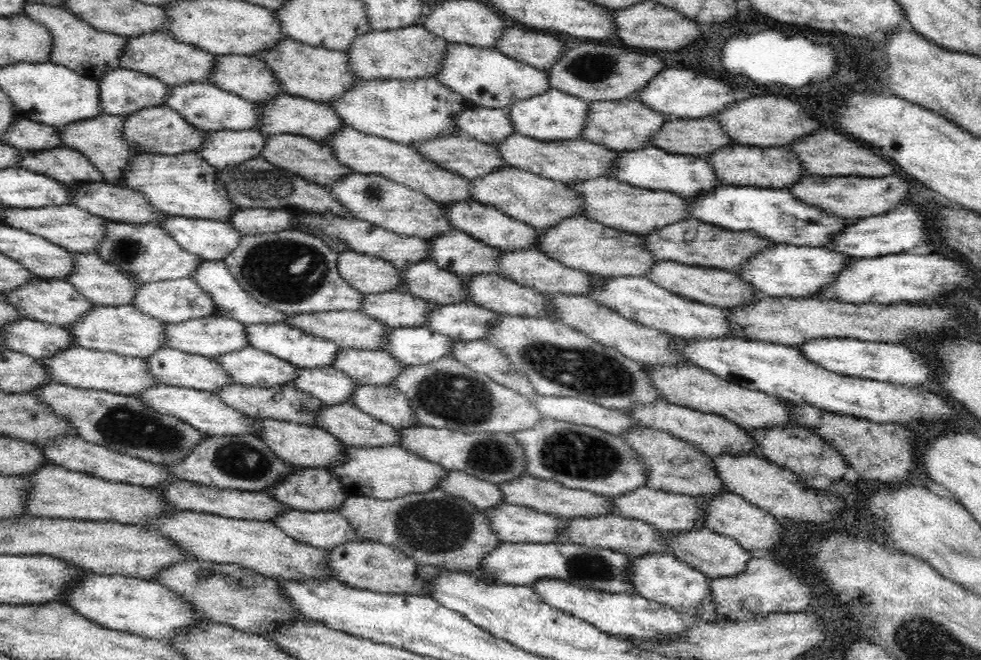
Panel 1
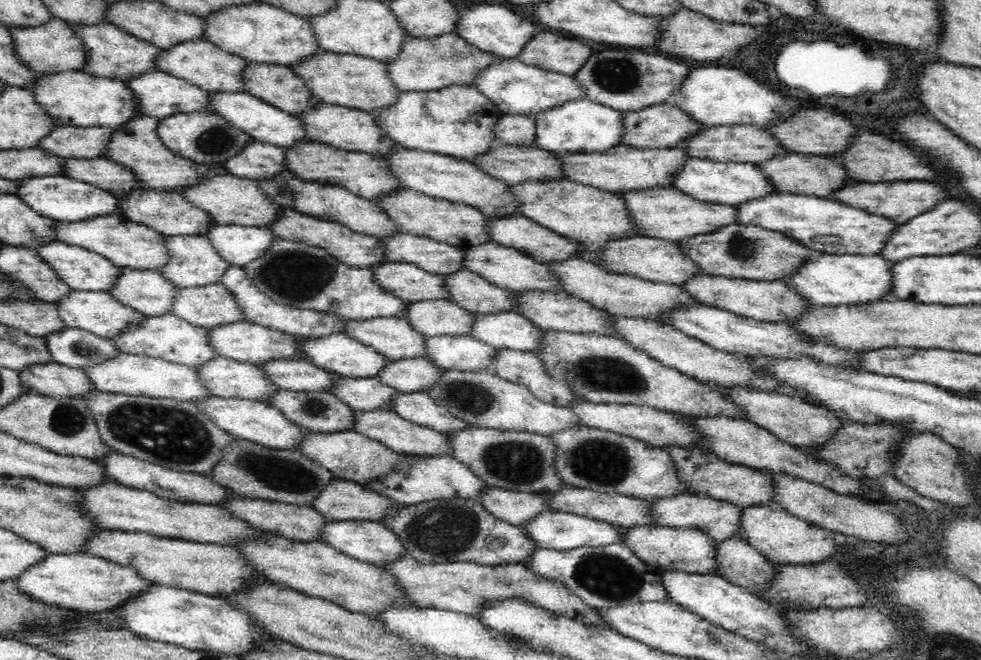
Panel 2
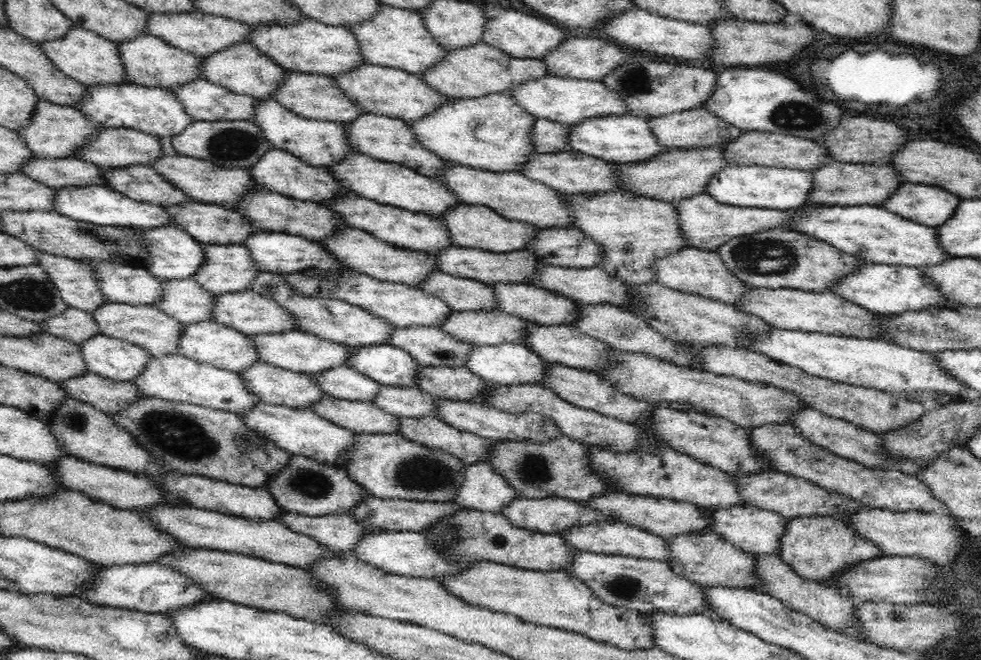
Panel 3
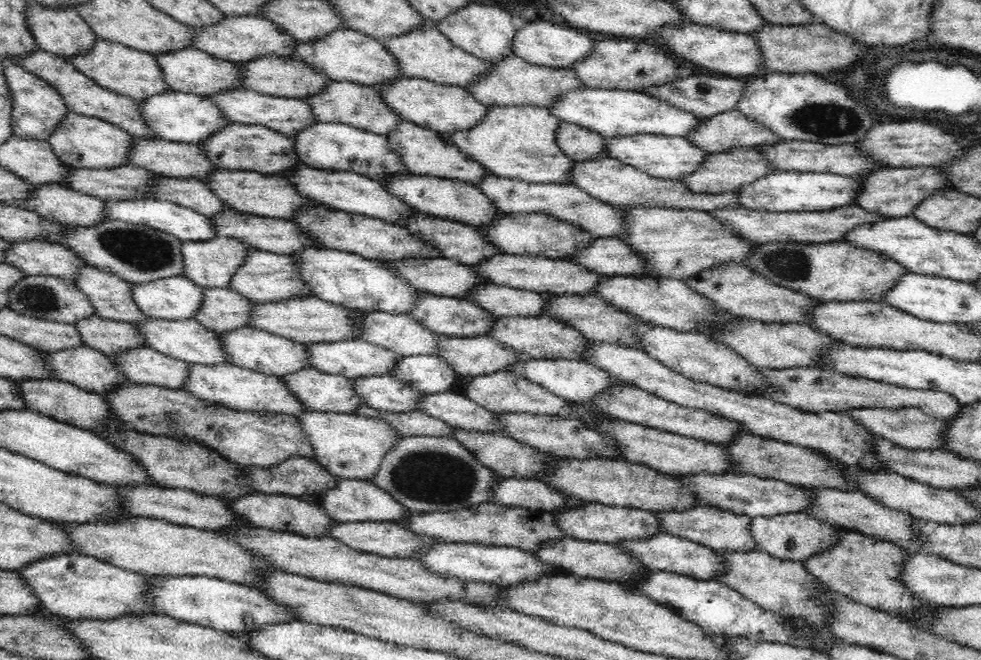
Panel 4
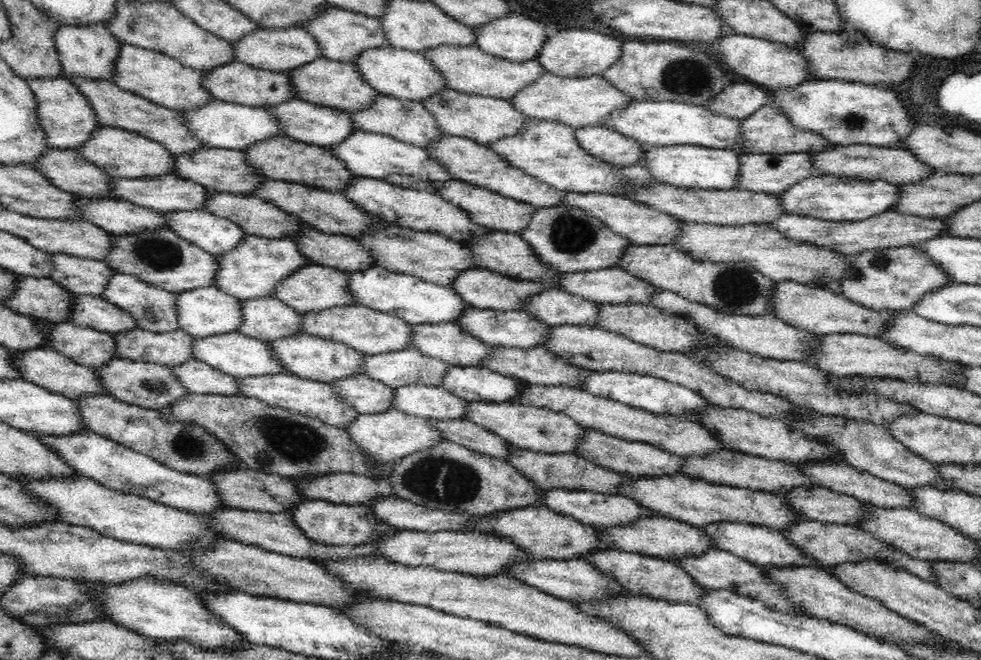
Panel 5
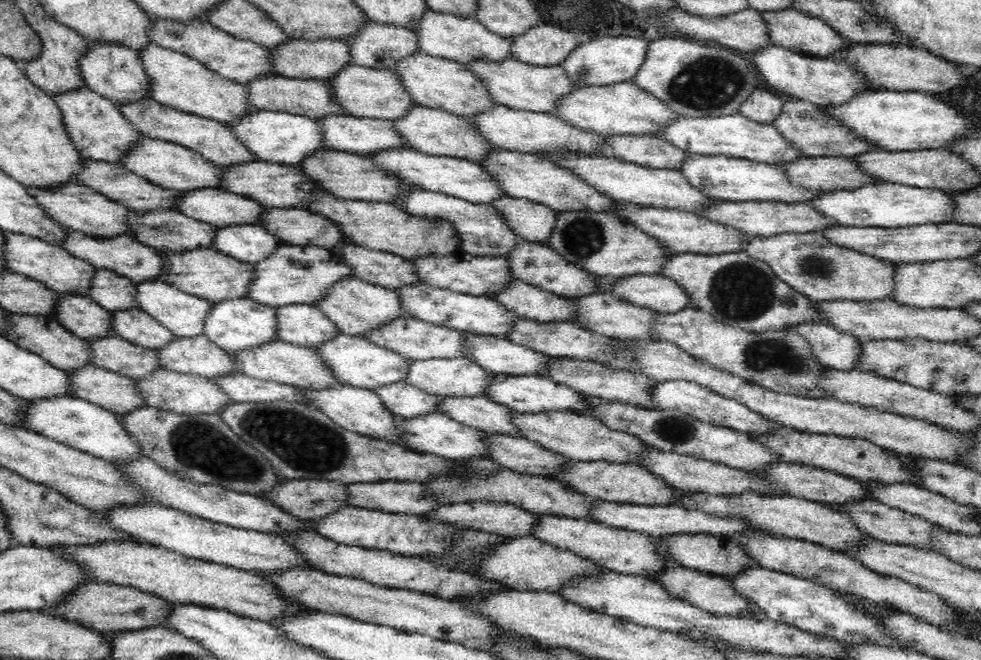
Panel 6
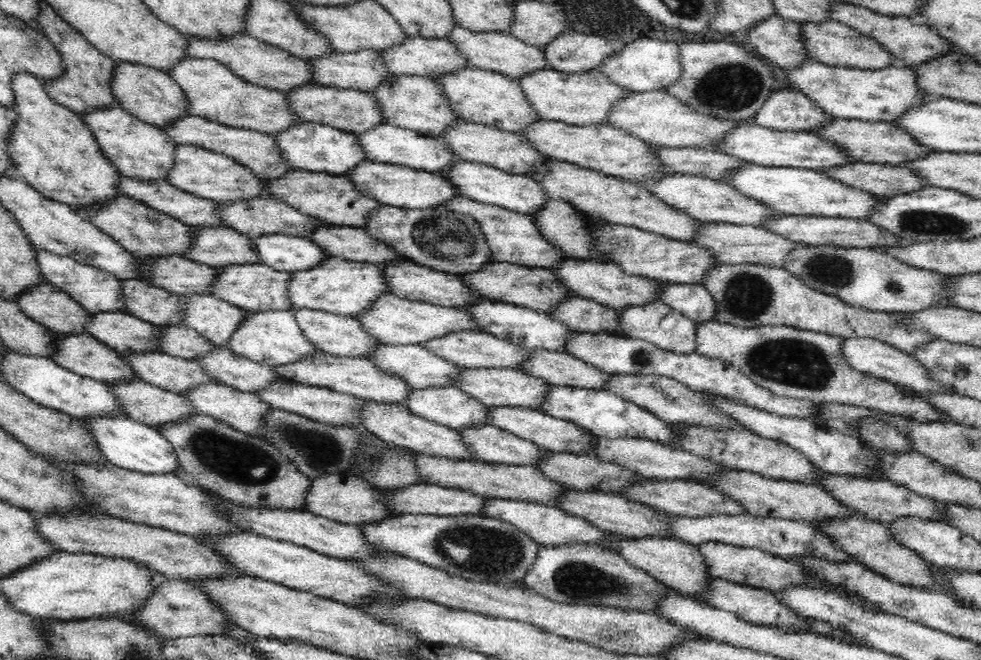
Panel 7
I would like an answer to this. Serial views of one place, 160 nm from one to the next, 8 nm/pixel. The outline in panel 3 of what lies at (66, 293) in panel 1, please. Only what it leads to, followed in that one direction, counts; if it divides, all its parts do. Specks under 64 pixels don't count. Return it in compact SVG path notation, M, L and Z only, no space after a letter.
M108 301L94 309L91 315L98 325L101 335L138 345L157 357L177 354L179 340L185 327L179 320L150 305L133 305Z

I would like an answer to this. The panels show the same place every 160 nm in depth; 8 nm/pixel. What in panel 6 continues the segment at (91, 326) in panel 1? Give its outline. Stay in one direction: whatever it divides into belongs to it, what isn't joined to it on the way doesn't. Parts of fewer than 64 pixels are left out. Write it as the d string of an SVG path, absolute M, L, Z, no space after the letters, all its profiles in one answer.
M336 335L333 339L317 344L313 349L340 383L363 390L372 391L377 387L405 381L410 372L410 358L400 356L389 348L382 348L361 336Z

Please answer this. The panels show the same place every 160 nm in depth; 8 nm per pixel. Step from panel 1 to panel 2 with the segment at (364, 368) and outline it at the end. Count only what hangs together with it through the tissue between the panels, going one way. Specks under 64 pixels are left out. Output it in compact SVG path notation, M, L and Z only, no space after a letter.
M424 357L388 361L378 373L380 383L402 392L428 392L440 384L444 369Z

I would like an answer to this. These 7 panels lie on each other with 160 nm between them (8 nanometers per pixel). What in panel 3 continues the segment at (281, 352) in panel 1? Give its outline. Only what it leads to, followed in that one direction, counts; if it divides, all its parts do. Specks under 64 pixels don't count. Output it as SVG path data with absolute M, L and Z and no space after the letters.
M388 344L359 346L351 352L347 368L370 377L380 385L418 388L418 372L422 368L405 350Z

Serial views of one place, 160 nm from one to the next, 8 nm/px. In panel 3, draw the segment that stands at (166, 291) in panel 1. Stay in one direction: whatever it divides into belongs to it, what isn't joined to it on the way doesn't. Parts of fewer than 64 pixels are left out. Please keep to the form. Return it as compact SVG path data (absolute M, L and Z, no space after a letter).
M251 290L225 292L217 295L211 316L213 316L211 320L214 322L224 324L228 328L233 328L246 335L300 331L297 330L297 322L293 318L293 314L287 314L277 302L268 300L265 296Z

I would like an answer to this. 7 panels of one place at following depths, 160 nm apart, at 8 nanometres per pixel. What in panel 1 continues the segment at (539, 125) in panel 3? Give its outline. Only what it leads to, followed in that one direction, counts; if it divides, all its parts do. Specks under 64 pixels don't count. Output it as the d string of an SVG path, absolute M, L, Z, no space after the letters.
M480 105L464 107L455 118L455 126L465 136L492 145L499 143L509 134L516 133L513 122L502 109Z

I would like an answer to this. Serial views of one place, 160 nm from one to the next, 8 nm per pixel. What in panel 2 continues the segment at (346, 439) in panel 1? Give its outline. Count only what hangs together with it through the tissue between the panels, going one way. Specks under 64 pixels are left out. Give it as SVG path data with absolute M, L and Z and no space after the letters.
M389 410L356 411L354 412L354 422L351 427L352 431L360 433L370 438L370 440L376 440L394 452L426 456L449 456L450 453L449 434L442 434L421 424L414 424L409 420L404 420L398 414Z

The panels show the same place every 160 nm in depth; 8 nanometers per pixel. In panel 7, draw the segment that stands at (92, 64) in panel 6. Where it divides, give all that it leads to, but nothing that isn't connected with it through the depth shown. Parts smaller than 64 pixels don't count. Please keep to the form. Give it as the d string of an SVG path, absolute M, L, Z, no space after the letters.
M114 61L111 91L118 106L140 120L162 128L180 115L192 115L187 110L187 98L177 82L166 72L138 63Z

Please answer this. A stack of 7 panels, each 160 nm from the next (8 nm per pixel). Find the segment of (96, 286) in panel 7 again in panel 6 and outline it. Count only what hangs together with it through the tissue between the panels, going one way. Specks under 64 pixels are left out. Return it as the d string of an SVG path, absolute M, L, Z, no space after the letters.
M3 231L3 235L5 238L3 258L5 258L7 268L32 280L37 280L58 293L76 293L89 297L90 281L97 269L96 266L72 256L63 247L36 237L8 231Z

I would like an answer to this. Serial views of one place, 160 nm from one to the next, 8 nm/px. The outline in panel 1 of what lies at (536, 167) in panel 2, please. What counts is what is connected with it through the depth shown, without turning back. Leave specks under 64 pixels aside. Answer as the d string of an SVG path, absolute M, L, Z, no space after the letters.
M462 133L413 142L409 146L415 148L422 156L425 156L426 160L433 160L433 163L437 164L440 168L456 172L458 176L468 180L488 176L488 174L491 174L496 169L504 170L504 167L509 166L501 157L495 145L486 144Z

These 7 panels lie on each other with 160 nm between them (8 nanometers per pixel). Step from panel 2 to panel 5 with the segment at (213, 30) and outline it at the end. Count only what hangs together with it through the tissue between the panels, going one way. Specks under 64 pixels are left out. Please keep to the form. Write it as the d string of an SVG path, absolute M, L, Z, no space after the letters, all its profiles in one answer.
M388 45L386 48L368 48L362 51L352 62L362 75L362 78L378 92L404 100L421 102L433 95L436 91L448 89L441 72L418 51L395 48Z

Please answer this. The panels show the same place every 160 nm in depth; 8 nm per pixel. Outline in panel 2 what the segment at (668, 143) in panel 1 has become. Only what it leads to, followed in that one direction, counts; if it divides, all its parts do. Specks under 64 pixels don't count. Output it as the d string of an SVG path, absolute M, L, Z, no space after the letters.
M745 124L704 127L700 132L684 139L678 146L688 152L688 156L694 158L755 165L759 165L773 156L788 153L769 133L769 130Z

